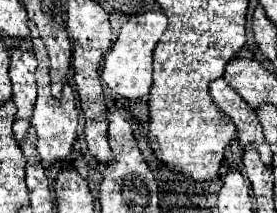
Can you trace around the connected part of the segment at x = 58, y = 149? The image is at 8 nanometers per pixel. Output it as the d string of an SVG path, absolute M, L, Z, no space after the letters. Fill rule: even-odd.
M30 21L30 41L34 45L34 55L38 59L38 71L36 71L36 85L38 85L38 99L34 105L34 113L32 113L32 125L36 127L38 139L36 139L36 149L42 157L42 165L44 169L48 169L52 163L64 161L64 157L70 155L72 145L76 141L76 125L78 125L78 109L74 105L74 95L68 83L64 83L62 87L62 97L54 99L50 93L50 75L48 75L48 55L46 49L40 41L38 29L34 27L34 23Z

